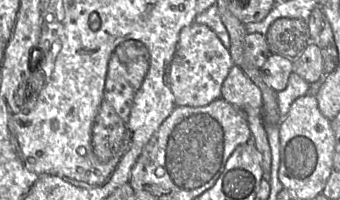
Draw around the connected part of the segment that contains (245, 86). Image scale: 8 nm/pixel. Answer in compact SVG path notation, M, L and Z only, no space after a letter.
M236 65L230 69L223 82L221 98L242 110L246 108L262 109L260 89Z

